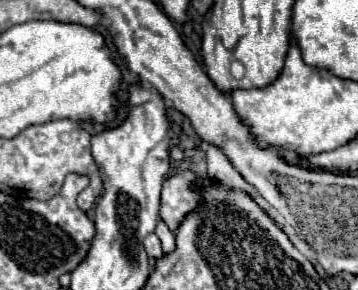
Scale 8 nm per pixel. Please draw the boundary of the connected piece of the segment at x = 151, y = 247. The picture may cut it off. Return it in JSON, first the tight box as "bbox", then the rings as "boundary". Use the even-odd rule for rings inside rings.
{"bbox":[144,234,162,258],"boundary":[[[148,234],[146,238],[144,238],[144,250],[148,252],[148,256],[150,258],[162,258],[162,248],[160,248],[160,240],[158,240],[158,236],[156,234]]]}

